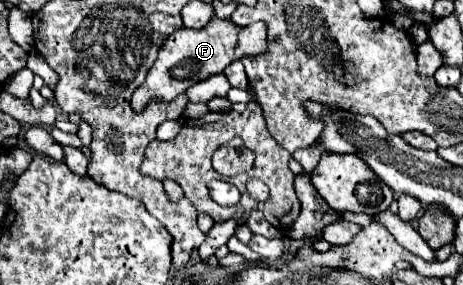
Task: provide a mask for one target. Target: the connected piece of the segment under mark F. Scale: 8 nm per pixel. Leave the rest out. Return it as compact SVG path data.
M214 16L200 30L182 28L180 32L168 36L164 46L160 48L160 56L156 58L152 72L148 72L148 80L132 96L132 108L140 112L140 108L144 108L144 104L148 104L148 100L156 96L172 100L178 94L186 92L192 84L206 80L208 76L222 74L224 68L230 66L232 62L242 60L244 56L264 54L266 50L268 50L268 26L264 22L254 22L252 26L240 28L232 20L220 20Z

